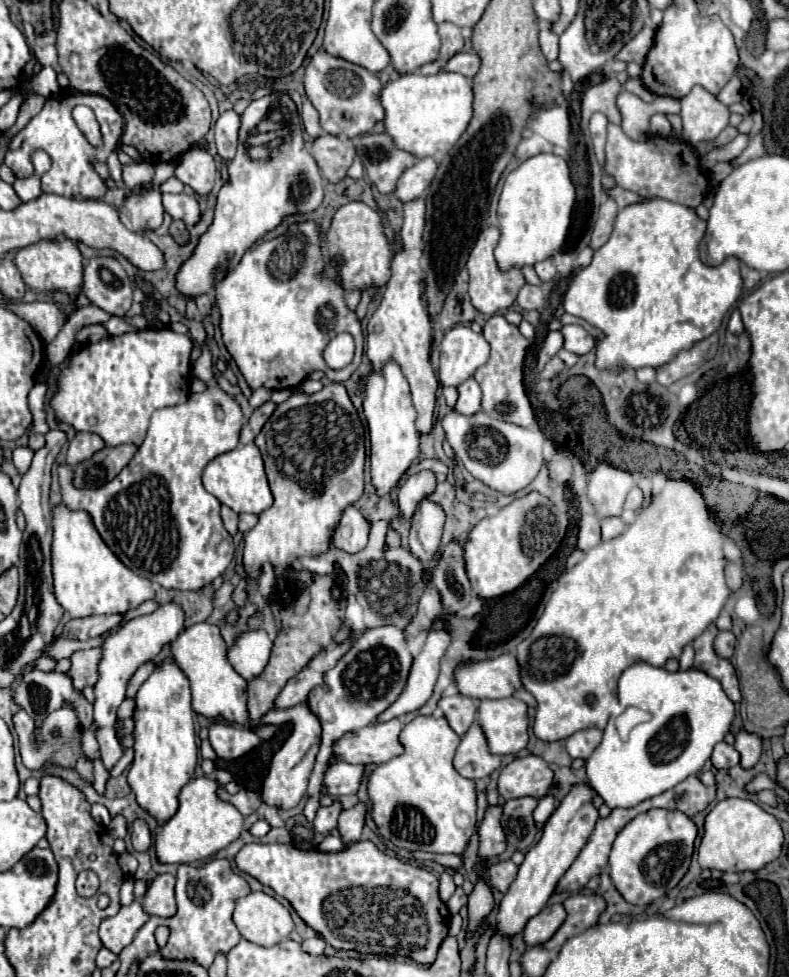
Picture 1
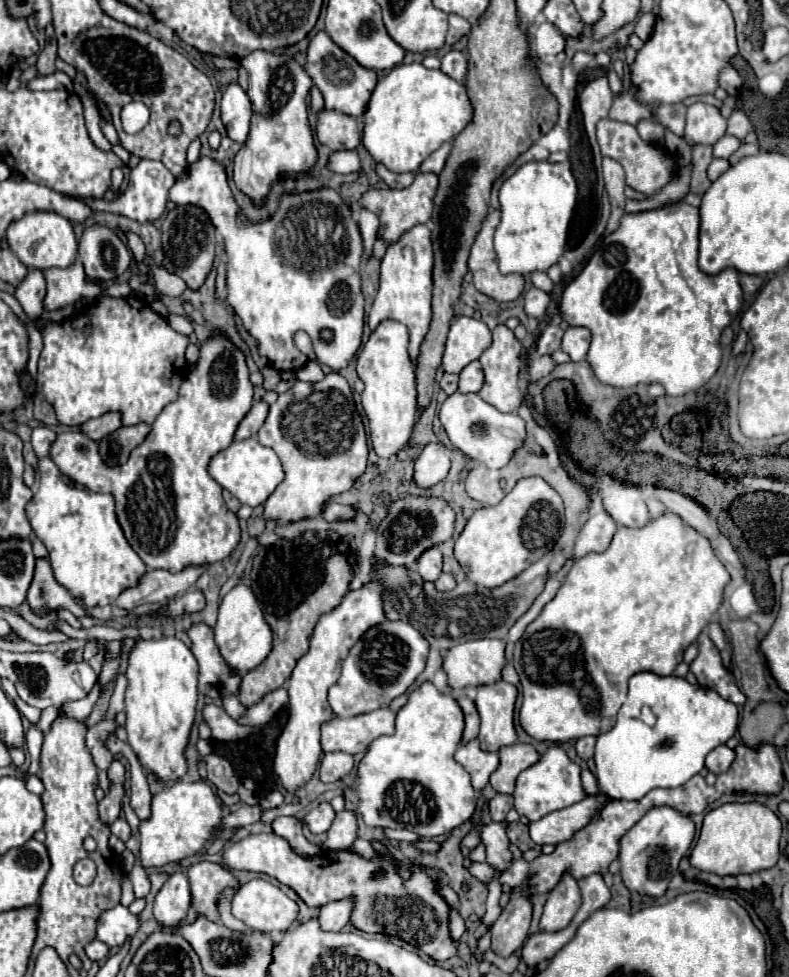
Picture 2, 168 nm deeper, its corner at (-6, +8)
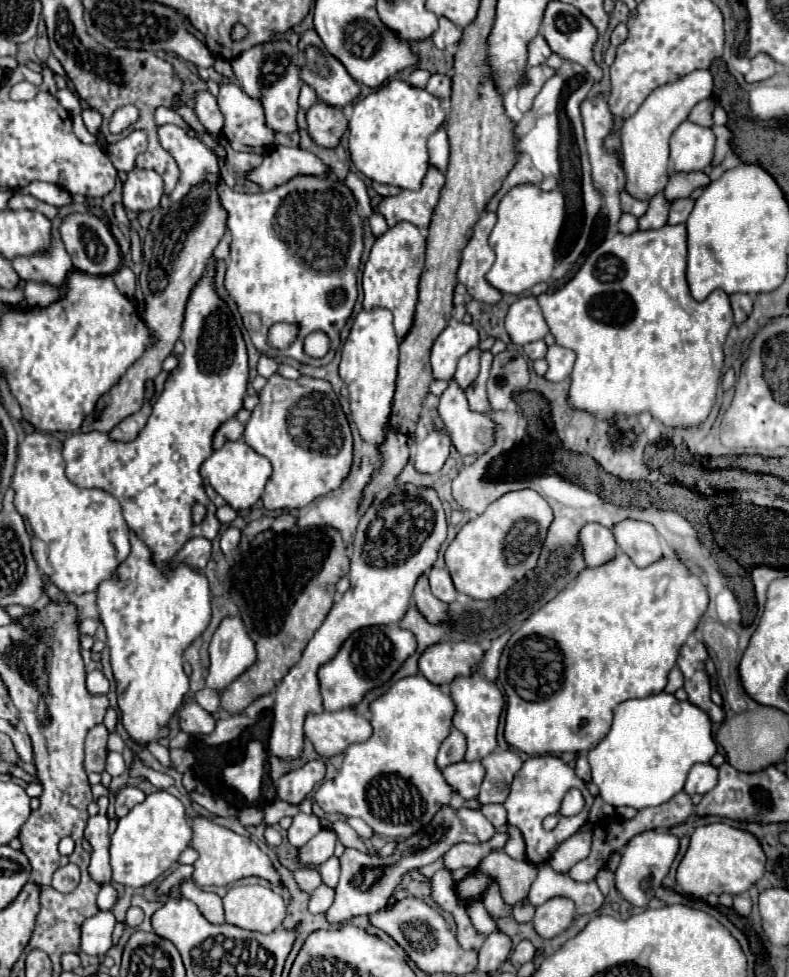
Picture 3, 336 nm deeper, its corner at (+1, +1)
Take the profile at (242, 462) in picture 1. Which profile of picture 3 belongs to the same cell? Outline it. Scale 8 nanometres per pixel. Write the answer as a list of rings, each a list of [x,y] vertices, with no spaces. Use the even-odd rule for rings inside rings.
[[[243,440],[225,444],[223,448],[215,450],[201,466],[201,476],[213,486],[213,490],[225,498],[225,502],[235,508],[237,512],[241,510],[251,510],[257,500],[261,498],[267,480],[271,478],[271,464],[265,456],[259,456],[253,448],[249,448]]]

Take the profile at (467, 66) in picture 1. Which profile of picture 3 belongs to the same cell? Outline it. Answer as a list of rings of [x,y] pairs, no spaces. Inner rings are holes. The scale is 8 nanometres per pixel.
[[[433,74],[427,82],[427,90],[439,98],[451,96],[451,78],[445,74]]]

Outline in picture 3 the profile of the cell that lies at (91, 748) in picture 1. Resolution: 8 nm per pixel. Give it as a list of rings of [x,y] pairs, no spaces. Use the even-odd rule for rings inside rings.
[[[123,788],[115,800],[115,812],[117,812],[117,818],[123,818],[133,806],[141,804],[145,800],[145,794],[143,790],[139,788]]]

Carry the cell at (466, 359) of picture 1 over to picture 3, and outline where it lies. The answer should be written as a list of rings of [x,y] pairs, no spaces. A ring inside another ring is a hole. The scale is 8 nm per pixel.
[[[455,320],[449,322],[449,326],[439,334],[431,350],[433,376],[437,380],[451,380],[457,370],[459,358],[475,346],[479,346],[479,334],[475,326]]]

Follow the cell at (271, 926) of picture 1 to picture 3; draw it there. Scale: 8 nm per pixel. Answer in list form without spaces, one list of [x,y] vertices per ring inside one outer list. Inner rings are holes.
[[[233,886],[225,898],[225,922],[271,934],[281,928],[285,920],[285,902],[279,894],[263,886]]]

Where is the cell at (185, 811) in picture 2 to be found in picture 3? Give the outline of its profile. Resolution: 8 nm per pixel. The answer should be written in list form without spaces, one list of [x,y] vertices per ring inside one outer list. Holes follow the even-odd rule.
[[[165,790],[149,794],[145,802],[137,804],[127,816],[119,818],[119,826],[111,836],[109,850],[113,882],[131,888],[151,884],[179,860],[181,852],[191,844],[191,838],[193,830],[183,802]]]

